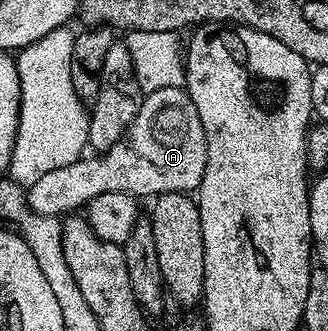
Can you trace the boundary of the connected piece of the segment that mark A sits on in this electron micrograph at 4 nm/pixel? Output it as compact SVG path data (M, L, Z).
M168 87L148 92L142 98L141 108L137 110L135 121L125 132L125 138L111 145L109 151L93 157L97 159L89 158L79 158L71 165L63 165L63 169L54 169L52 173L39 177L35 185L27 188L30 209L35 213L65 217L70 213L80 212L77 211L80 207L81 210L88 208L89 202L99 197L99 193L128 191L134 197L142 197L141 195L156 197L172 191L196 192L207 161L207 145L203 133L203 121L199 121L199 109L195 109L188 91L180 87Z

